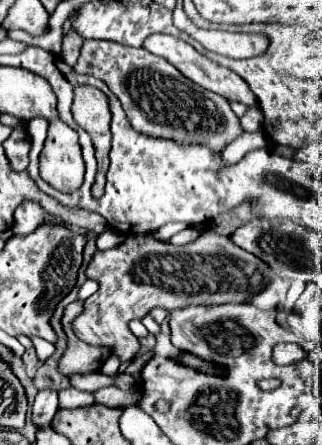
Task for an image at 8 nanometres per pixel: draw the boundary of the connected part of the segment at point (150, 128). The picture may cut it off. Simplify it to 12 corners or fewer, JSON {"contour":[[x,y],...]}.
{"contour":[[87,39],[103,79],[139,133],[221,153],[245,133],[227,99],[171,63]]}

